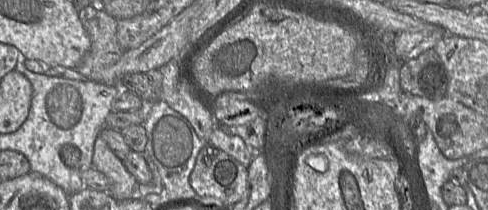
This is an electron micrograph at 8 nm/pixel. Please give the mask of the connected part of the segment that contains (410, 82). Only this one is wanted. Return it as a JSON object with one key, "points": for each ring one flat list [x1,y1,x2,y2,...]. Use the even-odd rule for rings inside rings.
{"points":[[434,49,401,64,400,86,404,92,439,100,447,96,447,85,444,65]]}

